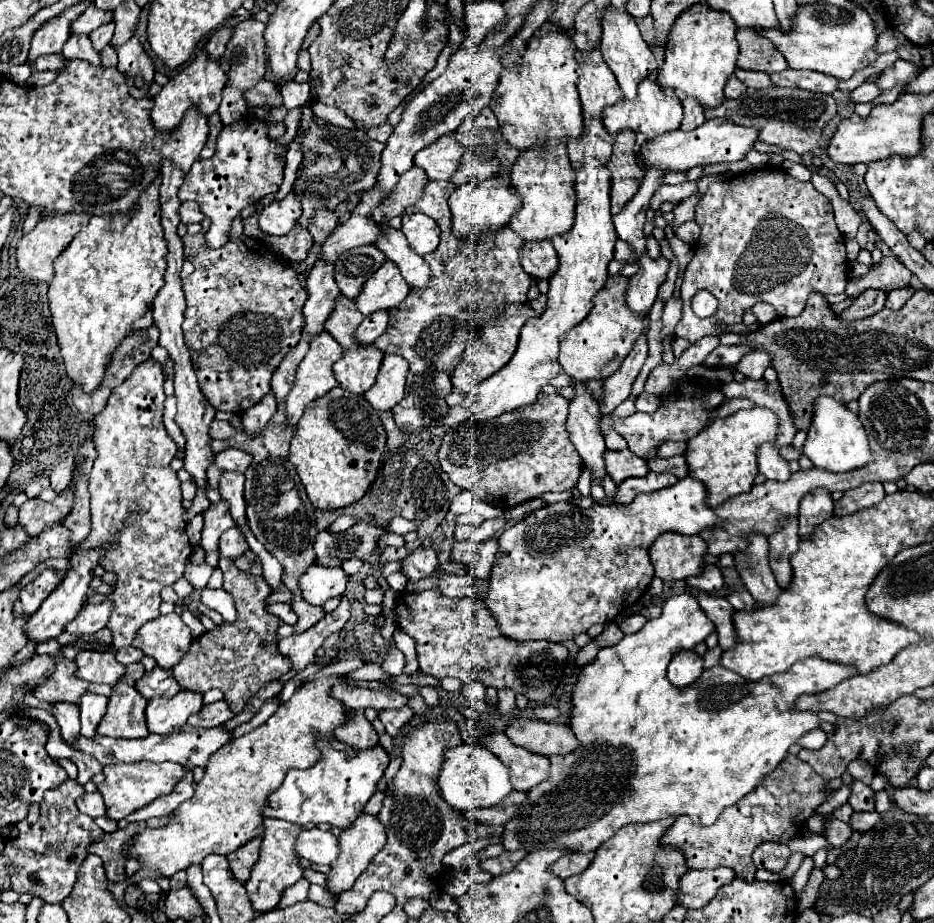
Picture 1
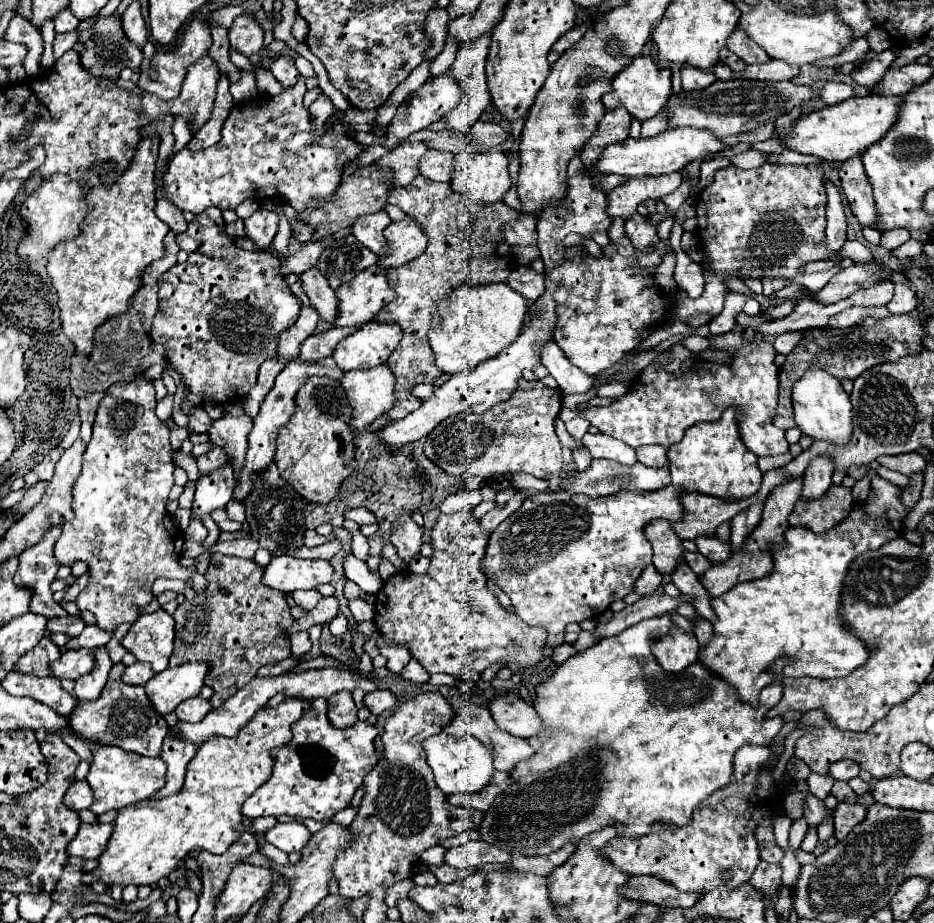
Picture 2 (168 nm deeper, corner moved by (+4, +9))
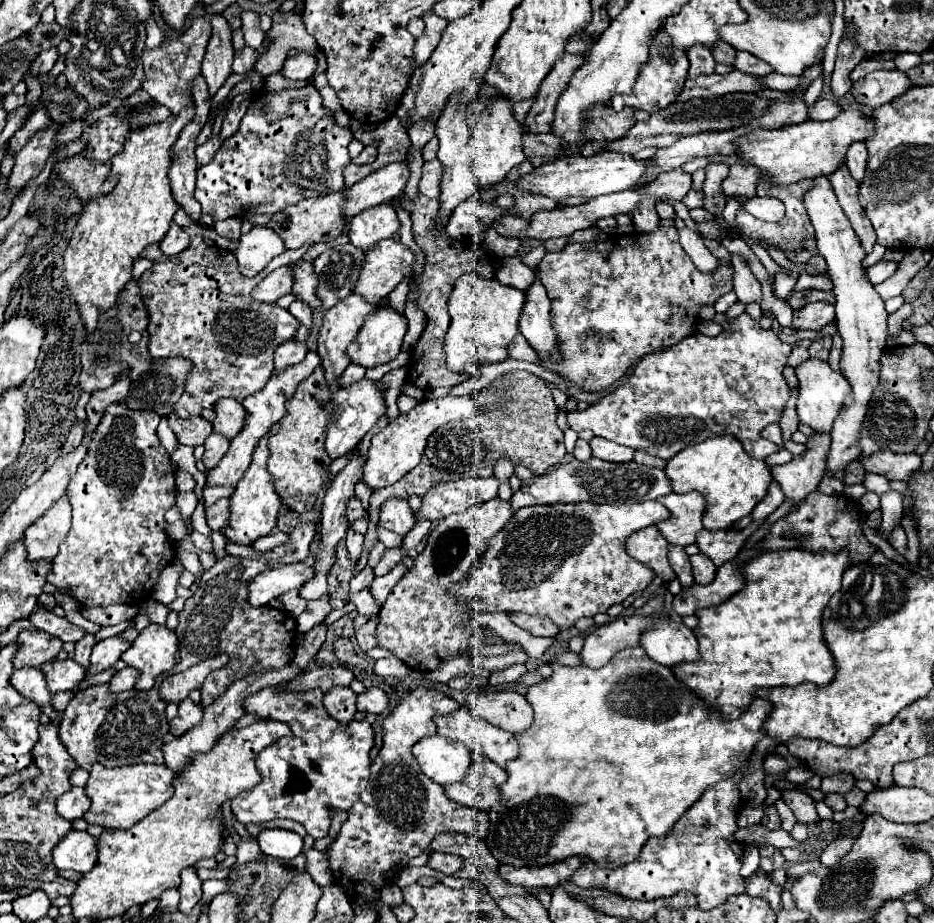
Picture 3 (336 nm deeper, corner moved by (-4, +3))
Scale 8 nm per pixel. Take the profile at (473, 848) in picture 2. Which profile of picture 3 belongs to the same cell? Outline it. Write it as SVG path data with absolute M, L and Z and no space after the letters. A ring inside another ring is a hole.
M431 853L427 867L441 871L445 875L455 875L463 869L463 859L457 855L449 855L449 853Z

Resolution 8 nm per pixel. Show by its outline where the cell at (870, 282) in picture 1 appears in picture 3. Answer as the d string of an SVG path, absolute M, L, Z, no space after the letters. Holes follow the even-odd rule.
M817 301L817 303L807 303L803 309L793 313L793 323L791 327L797 329L813 329L819 331L823 329L827 323L831 323L833 317L833 305Z

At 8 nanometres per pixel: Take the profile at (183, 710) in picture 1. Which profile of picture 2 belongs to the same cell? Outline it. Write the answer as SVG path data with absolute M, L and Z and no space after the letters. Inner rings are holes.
M185 663L181 667L165 669L149 679L145 683L145 691L155 711L165 717L173 713L175 707L185 699L197 697L203 687L203 677L207 669L209 667L205 663Z

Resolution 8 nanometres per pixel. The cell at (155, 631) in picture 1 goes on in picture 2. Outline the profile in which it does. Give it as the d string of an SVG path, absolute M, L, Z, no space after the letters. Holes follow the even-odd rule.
M157 609L155 613L143 613L127 631L127 635L121 639L121 645L137 657L137 661L147 661L153 665L153 671L165 671L169 663L169 655L173 651L173 639L175 639L175 621L165 609Z

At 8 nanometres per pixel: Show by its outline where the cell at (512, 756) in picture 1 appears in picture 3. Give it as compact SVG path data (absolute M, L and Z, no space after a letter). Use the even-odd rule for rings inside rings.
M461 705L449 715L435 715L435 727L439 735L457 739L469 749L483 751L491 761L495 761L503 769L507 761L519 755L519 743L513 733L473 717L465 705Z

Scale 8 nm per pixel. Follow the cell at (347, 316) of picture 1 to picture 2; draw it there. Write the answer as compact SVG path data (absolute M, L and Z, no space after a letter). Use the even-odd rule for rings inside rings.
M311 267L309 271L301 273L301 281L303 281L303 289L305 289L311 305L317 309L321 319L325 319L327 323L335 323L337 311L339 311L337 295L329 287L329 283L321 275L321 271L317 271L317 267Z

